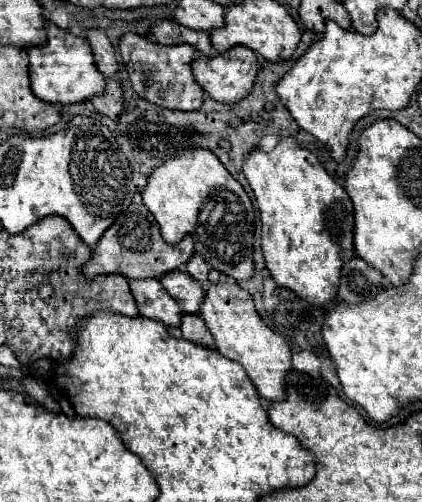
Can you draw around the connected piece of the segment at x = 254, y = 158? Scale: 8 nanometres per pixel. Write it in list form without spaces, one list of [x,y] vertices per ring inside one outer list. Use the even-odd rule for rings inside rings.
[[[280,139],[270,155],[260,149],[252,151],[252,155],[244,159],[244,175],[258,201],[262,219],[262,251],[266,259],[266,269],[270,271],[272,279],[280,287],[290,289],[294,295],[312,303],[314,307],[332,303],[340,285],[344,259],[354,257],[352,201],[348,199],[344,187],[326,173],[316,155],[302,149],[292,139]]]

